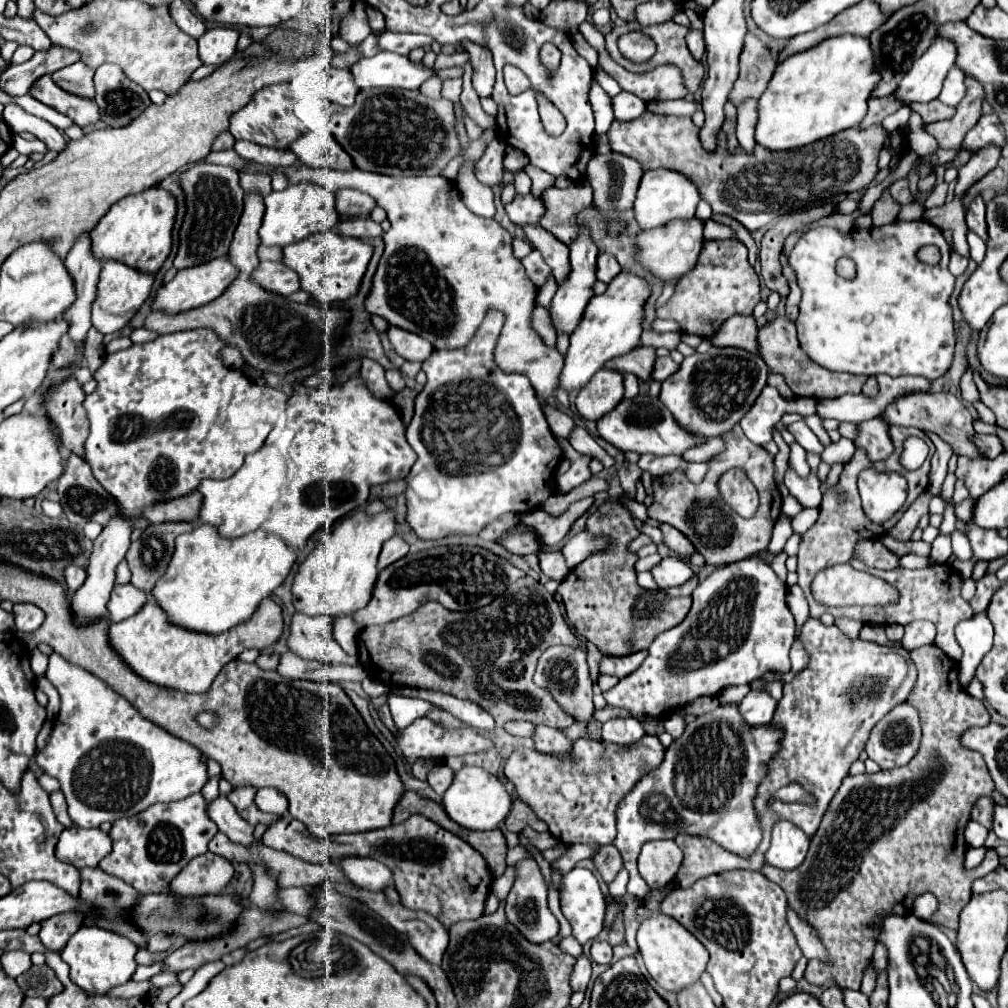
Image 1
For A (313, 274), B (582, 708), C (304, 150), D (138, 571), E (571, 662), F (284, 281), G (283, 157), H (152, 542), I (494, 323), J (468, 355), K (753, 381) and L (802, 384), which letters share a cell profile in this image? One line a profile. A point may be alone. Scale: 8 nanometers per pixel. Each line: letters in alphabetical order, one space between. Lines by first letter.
A
B E
C
D H
F
G
I J
K
L

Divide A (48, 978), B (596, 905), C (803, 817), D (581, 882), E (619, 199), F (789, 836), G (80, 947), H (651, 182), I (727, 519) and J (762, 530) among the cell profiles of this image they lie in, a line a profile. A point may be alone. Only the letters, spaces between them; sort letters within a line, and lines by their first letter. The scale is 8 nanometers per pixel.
A
B D
C
E
F
G
H
I J

